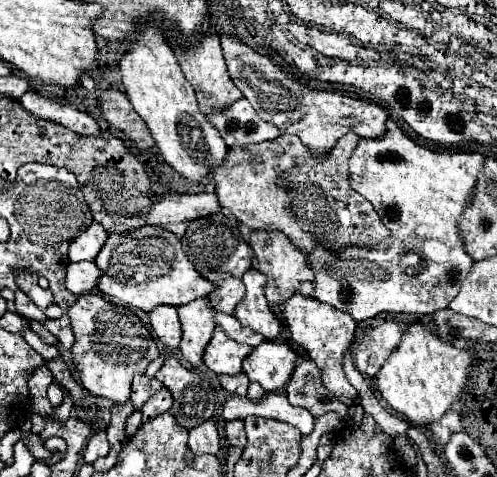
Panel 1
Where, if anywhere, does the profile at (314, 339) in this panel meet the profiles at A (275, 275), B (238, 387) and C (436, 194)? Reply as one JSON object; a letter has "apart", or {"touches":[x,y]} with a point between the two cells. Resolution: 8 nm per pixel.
{"A":{"touches":[295,293]},"B":"apart","C":{"touches":[343,310]}}

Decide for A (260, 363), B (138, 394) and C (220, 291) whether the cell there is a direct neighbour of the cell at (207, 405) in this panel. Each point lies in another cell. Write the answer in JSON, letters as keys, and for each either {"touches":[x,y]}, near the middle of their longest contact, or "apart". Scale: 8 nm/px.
{"A":"apart","B":{"touches":[159,381]},"C":"apart"}

